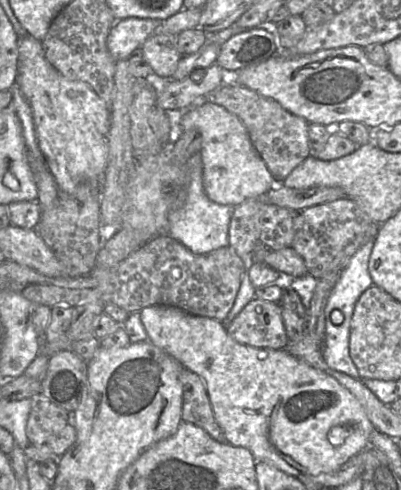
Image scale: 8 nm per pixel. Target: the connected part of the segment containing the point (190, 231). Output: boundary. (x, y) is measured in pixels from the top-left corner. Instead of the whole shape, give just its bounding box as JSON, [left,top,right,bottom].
[167,153,234,254]

